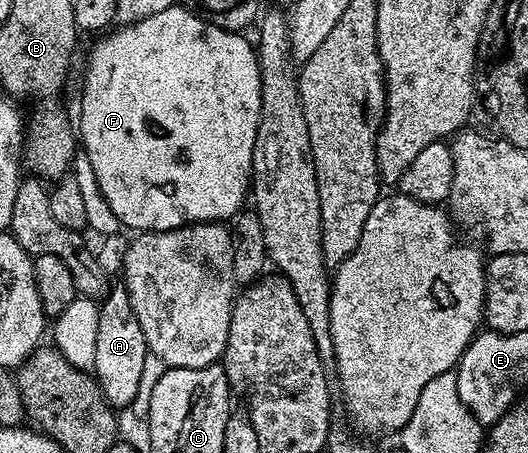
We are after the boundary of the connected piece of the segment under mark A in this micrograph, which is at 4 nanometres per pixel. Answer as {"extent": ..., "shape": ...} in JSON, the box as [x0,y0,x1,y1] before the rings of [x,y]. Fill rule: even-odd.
{"extent":[93,287,149,410],"shape":[[[108,287],[99,304],[97,318],[97,358],[93,369],[94,379],[107,403],[116,410],[126,409],[137,398],[137,386],[141,382],[141,370],[149,355],[145,334],[141,334],[141,322],[133,314],[126,287]]]}

